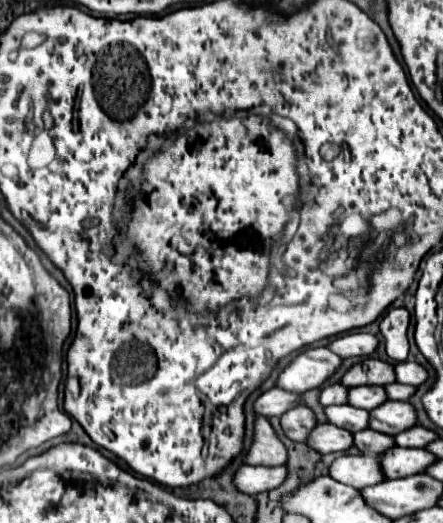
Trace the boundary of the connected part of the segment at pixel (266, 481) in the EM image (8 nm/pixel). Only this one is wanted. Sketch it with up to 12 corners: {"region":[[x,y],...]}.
{"region":[[240,466],[232,478],[244,494],[272,490],[286,468]]}

